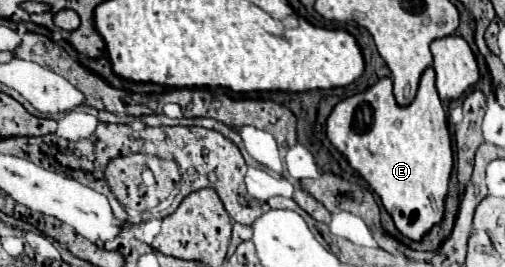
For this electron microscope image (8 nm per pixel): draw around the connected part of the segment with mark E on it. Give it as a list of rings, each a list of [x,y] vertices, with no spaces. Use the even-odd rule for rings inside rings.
[[[432,67],[422,73],[418,93],[406,107],[396,103],[390,77],[340,101],[328,117],[326,135],[380,195],[402,235],[420,241],[434,223],[442,221],[454,157],[446,109],[436,91]]]

